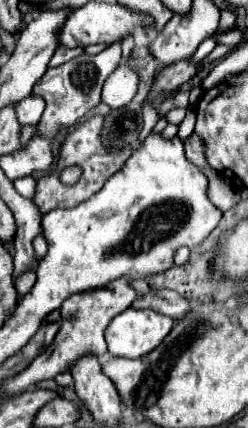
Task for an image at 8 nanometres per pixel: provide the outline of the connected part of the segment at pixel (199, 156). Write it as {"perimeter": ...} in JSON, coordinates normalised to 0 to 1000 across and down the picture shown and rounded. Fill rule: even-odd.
{"perimeter":[[[766,315],[742,329],[742,343],[750,343],[750,371],[766,371],[766,381],[782,381],[798,395],[839,390],[831,371],[823,371],[823,353],[815,353],[815,334],[806,334],[806,320],[798,315]]]}

